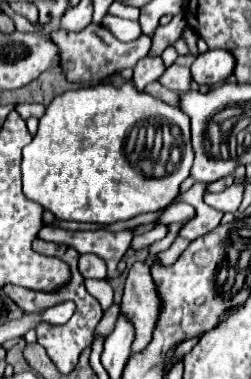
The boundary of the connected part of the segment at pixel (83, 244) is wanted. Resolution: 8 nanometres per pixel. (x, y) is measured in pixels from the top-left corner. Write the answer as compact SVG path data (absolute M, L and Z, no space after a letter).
M44 225L38 233L40 239L60 243L74 247L78 253L94 253L100 255L106 265L108 265L108 279L120 277L116 271L118 261L130 247L130 241L134 237L132 229L118 231L118 233L108 233L108 231L64 231L64 229L54 229Z

